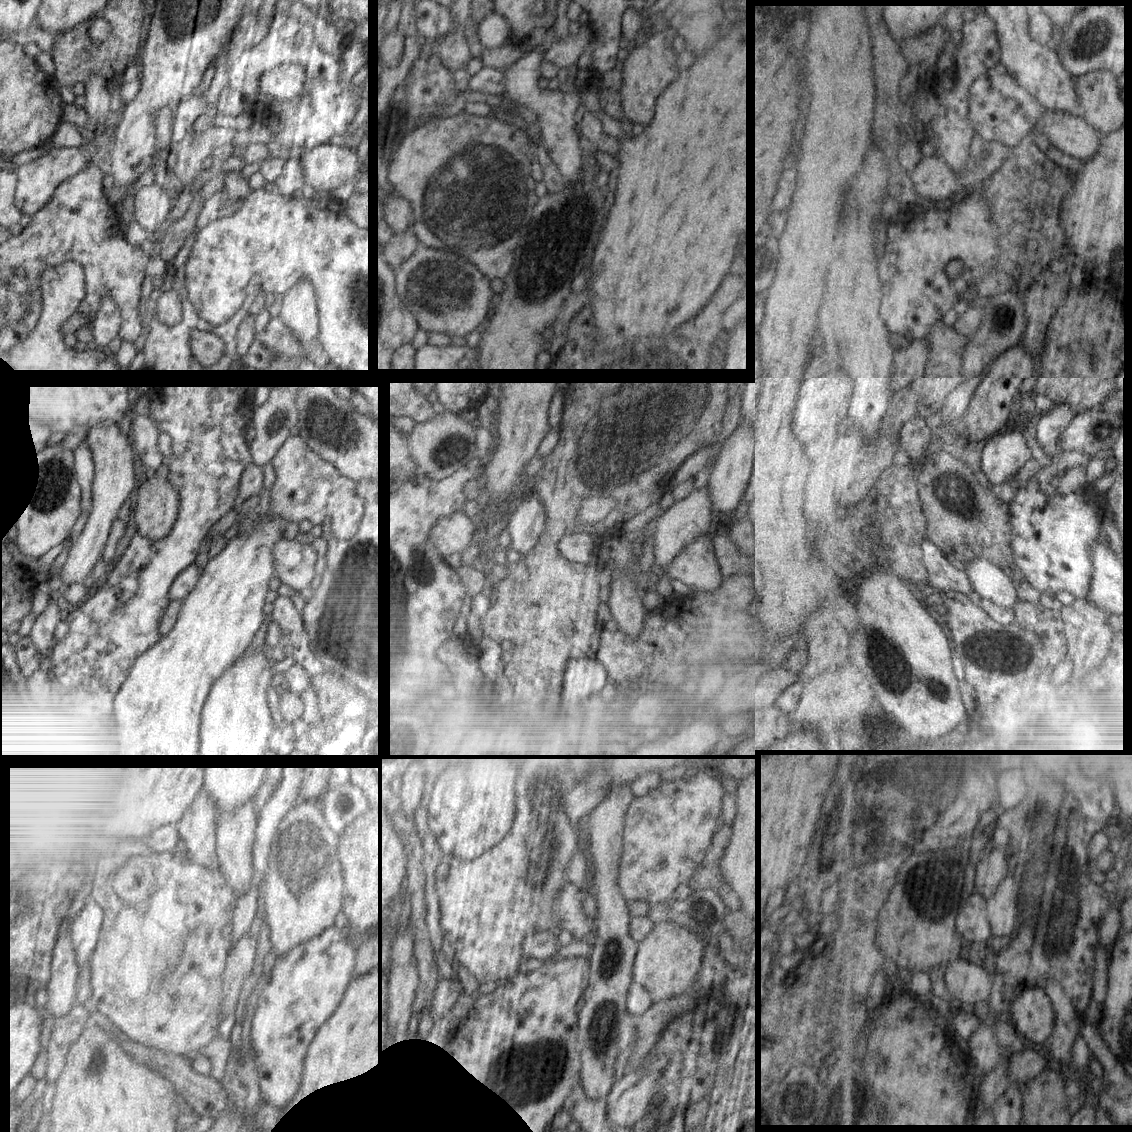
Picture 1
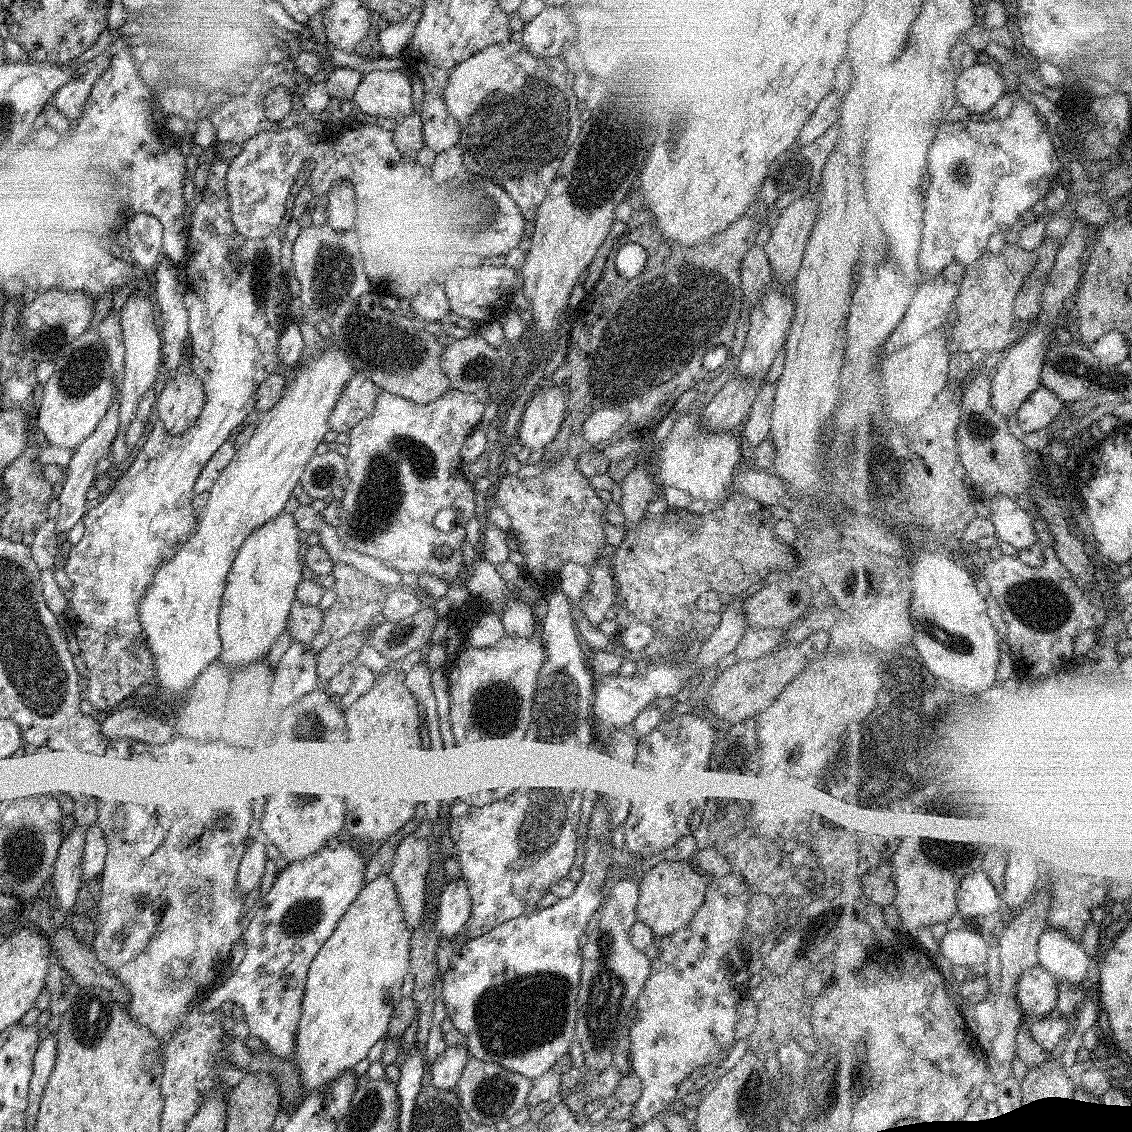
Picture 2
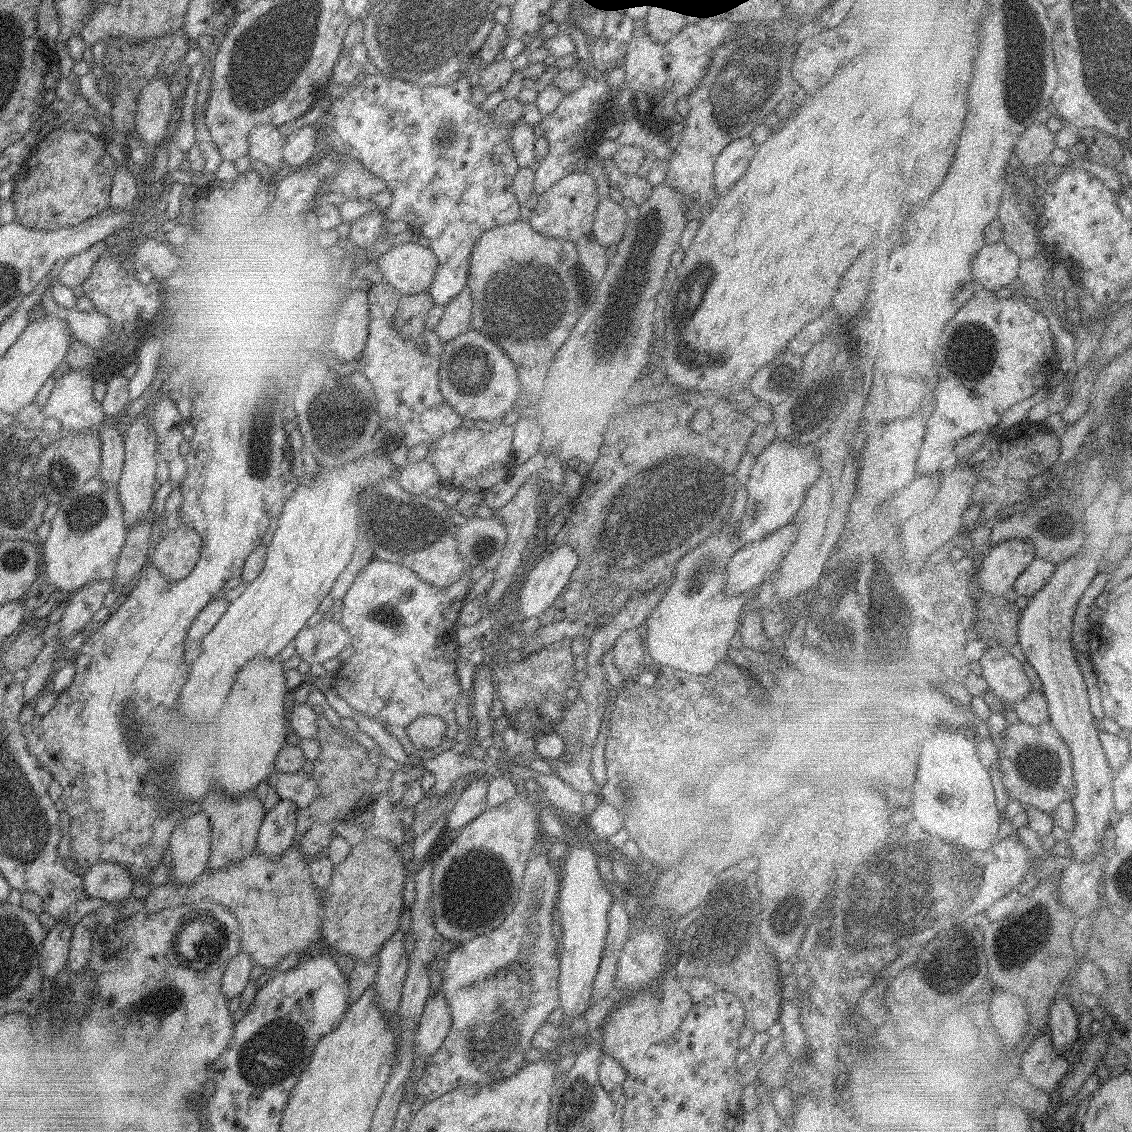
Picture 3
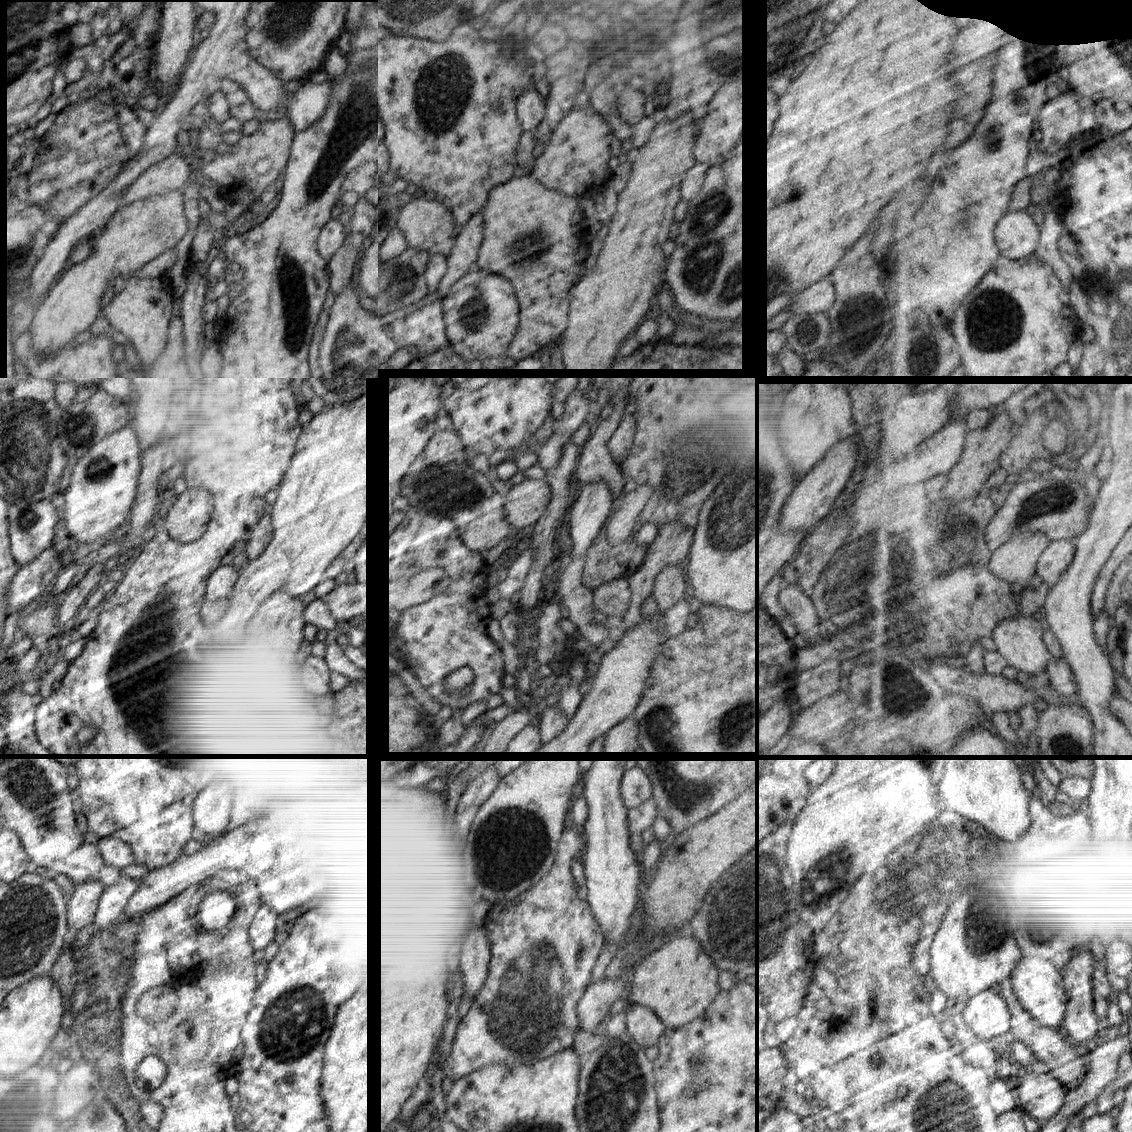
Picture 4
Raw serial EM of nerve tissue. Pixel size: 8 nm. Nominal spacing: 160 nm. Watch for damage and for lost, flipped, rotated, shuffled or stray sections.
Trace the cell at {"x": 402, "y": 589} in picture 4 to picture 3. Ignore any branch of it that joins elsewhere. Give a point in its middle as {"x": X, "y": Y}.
{"x": 325, "y": 642}

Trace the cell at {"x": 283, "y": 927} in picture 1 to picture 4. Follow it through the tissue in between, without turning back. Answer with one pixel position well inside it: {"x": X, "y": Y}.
{"x": 287, "y": 850}

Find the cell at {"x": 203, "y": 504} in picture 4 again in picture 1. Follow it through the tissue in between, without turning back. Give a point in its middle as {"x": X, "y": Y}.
{"x": 157, "y": 506}

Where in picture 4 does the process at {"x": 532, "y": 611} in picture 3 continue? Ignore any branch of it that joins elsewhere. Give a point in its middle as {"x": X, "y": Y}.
{"x": 595, "y": 503}

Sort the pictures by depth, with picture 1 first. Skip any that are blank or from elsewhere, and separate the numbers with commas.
1, 2, 3, 4

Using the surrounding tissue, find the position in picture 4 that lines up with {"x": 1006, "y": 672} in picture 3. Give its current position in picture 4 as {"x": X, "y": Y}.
{"x": 1027, "y": 648}

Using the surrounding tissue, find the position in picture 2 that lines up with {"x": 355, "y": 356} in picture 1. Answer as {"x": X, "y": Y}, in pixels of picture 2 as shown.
{"x": 392, "y": 283}

